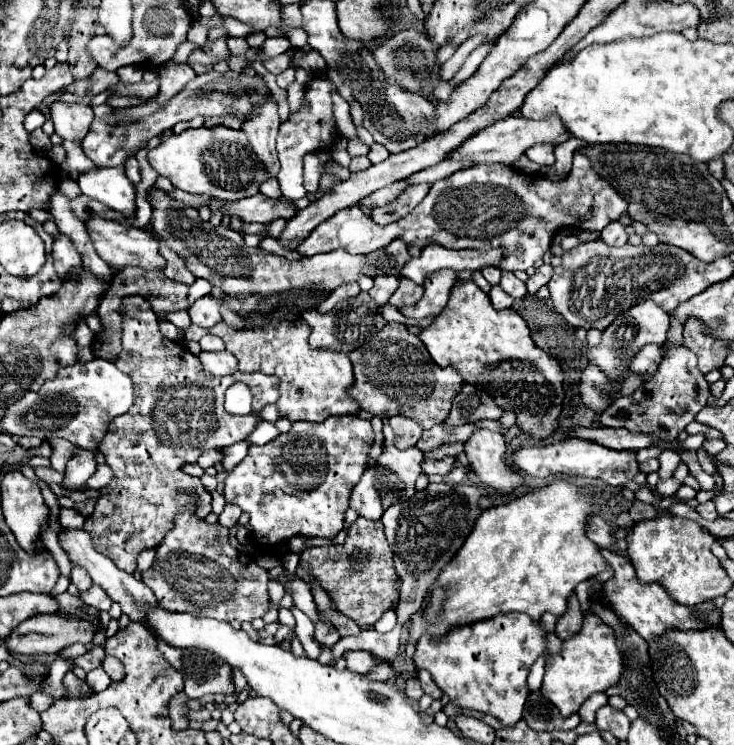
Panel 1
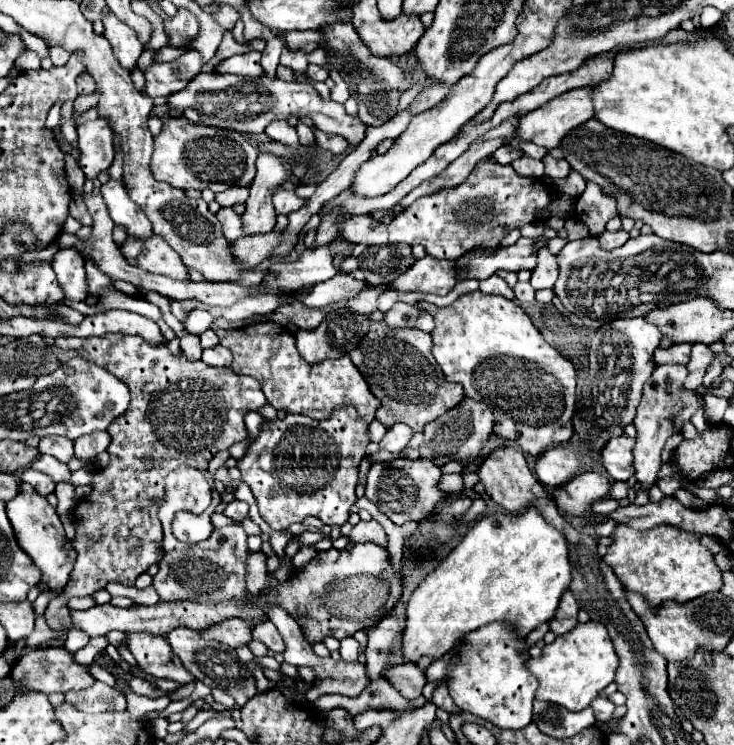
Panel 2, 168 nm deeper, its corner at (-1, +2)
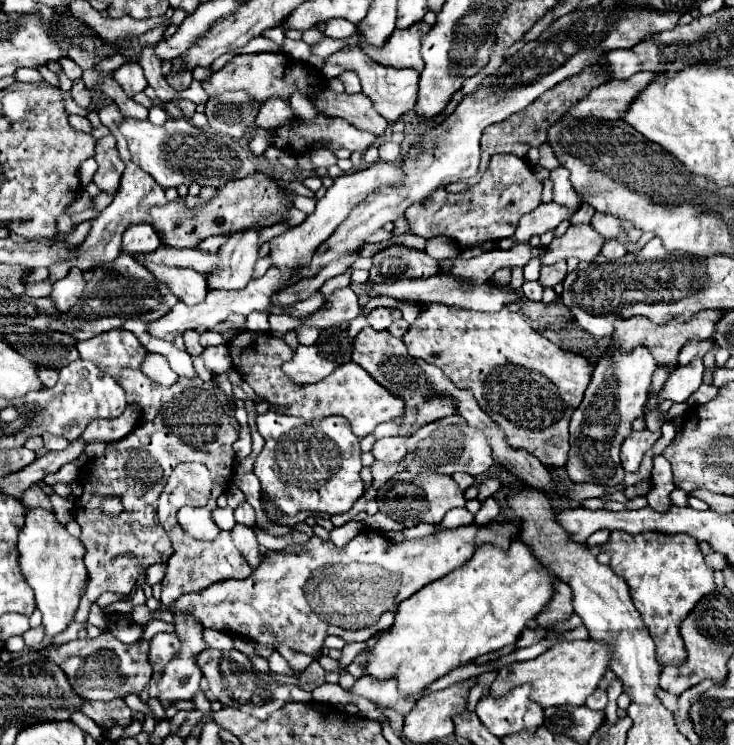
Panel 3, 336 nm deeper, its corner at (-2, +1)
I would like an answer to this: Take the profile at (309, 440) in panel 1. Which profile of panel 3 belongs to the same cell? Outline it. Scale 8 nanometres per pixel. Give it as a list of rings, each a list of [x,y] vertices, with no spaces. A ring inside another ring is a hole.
[[[273,410],[265,414],[257,414],[257,430],[265,438],[265,446],[261,454],[255,460],[255,476],[261,482],[261,500],[271,500],[283,514],[295,516],[297,512],[305,510],[317,510],[325,514],[345,514],[361,496],[365,490],[365,484],[361,480],[361,446],[359,438],[351,432],[351,426],[343,416],[325,416],[319,420],[299,420],[295,416],[283,416]]]

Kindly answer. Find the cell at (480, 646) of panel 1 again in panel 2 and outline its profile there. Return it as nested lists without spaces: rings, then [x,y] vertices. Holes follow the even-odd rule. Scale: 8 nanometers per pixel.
[[[490,623],[478,631],[472,631],[466,635],[466,643],[458,647],[460,661],[450,665],[448,669],[448,687],[454,703],[462,709],[468,711],[484,721],[494,723],[500,729],[522,729],[532,721],[532,701],[534,693],[538,689],[538,679],[526,671],[526,661],[522,659],[522,649],[524,649],[524,639],[516,637],[516,631],[510,625],[504,623]]]

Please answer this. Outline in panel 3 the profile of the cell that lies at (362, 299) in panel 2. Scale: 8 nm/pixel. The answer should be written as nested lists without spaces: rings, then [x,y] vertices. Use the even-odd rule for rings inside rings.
[[[341,288],[329,296],[323,310],[317,310],[313,316],[305,318],[303,324],[315,326],[321,330],[321,328],[327,328],[333,324],[343,324],[343,322],[357,318],[359,310],[361,310],[361,306],[357,302],[357,296],[351,294],[349,288]]]

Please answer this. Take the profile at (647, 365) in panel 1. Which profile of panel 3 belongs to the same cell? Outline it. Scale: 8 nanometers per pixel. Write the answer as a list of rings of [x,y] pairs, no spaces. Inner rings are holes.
[[[691,340],[683,346],[681,354],[679,354],[679,366],[687,366],[695,356],[705,356],[705,352],[709,352],[713,348],[713,340],[703,340],[703,342],[697,342],[697,340]]]

